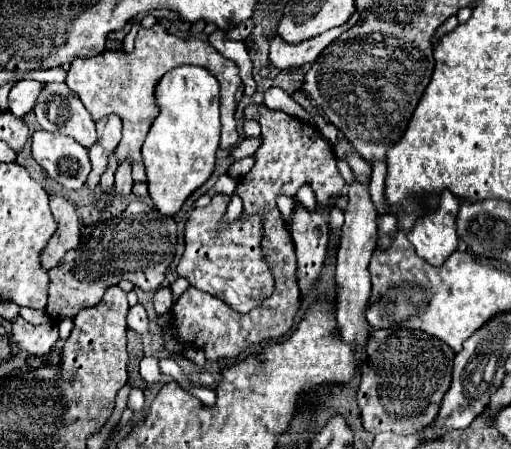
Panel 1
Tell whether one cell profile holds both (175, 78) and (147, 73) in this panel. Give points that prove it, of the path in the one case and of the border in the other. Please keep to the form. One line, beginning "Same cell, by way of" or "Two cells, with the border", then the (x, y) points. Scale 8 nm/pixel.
Two cells, with the border (141, 153), (146, 135), (157, 115), (154, 99), (157, 82), (170, 69), (183, 64), (199, 65), (204, 69), (208, 69), (220, 82), (220, 144)

